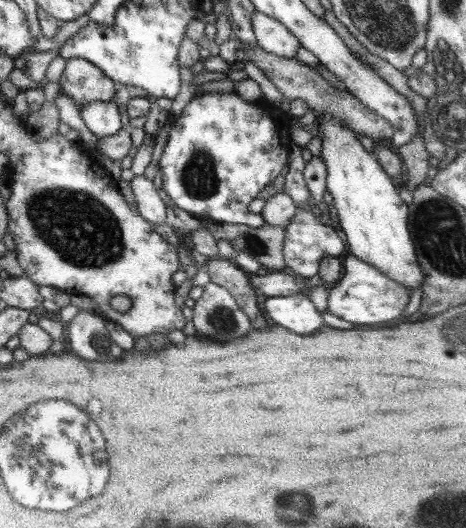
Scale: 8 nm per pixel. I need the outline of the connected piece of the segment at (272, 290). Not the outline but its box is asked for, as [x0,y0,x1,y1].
[249,272,310,298]

